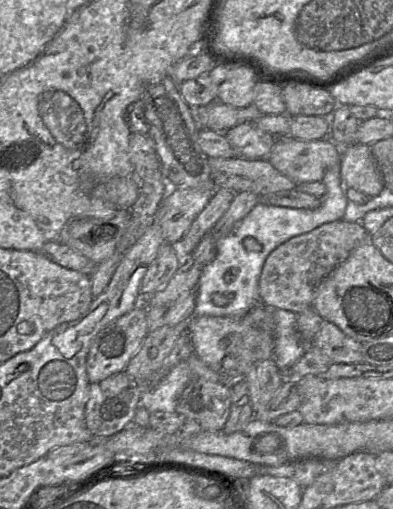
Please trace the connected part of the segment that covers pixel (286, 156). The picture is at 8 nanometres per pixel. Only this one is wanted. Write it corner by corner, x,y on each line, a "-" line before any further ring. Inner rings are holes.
329,138
275,142
267,159
279,172
297,183
322,181
328,169
340,163
342,148

